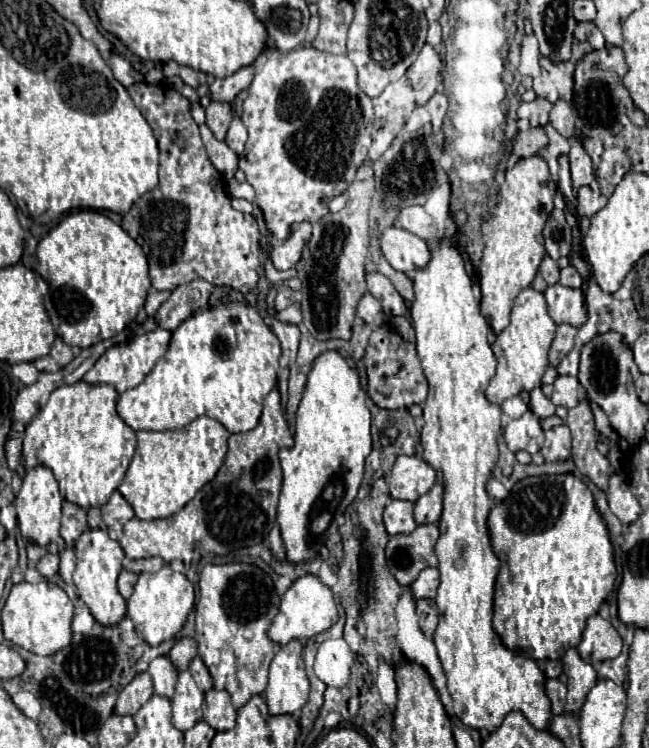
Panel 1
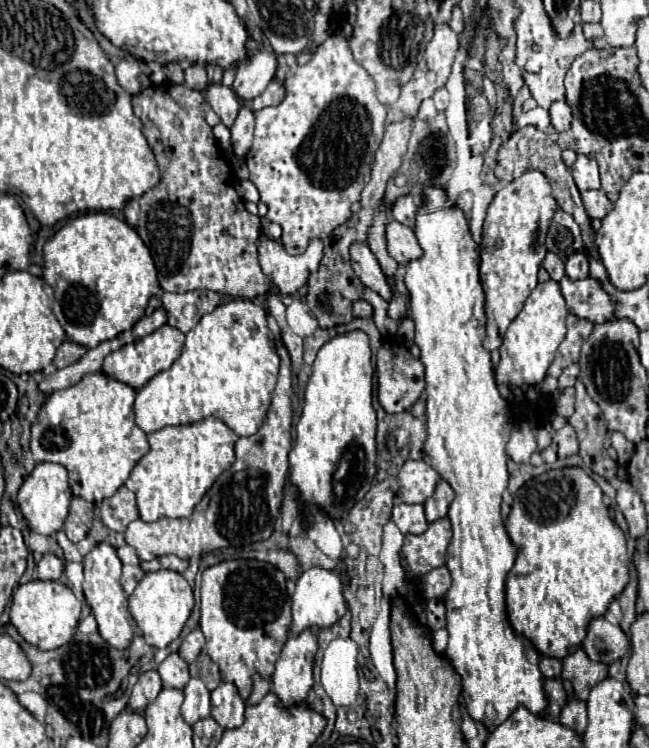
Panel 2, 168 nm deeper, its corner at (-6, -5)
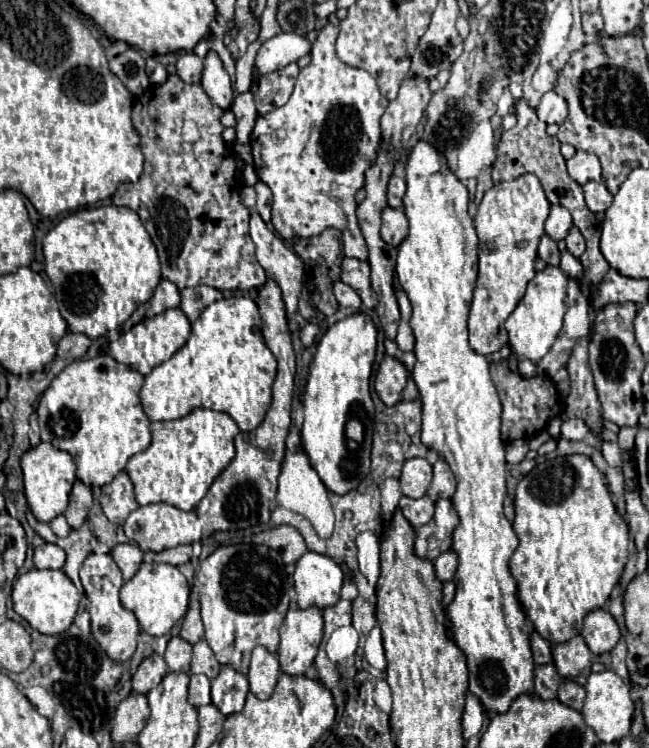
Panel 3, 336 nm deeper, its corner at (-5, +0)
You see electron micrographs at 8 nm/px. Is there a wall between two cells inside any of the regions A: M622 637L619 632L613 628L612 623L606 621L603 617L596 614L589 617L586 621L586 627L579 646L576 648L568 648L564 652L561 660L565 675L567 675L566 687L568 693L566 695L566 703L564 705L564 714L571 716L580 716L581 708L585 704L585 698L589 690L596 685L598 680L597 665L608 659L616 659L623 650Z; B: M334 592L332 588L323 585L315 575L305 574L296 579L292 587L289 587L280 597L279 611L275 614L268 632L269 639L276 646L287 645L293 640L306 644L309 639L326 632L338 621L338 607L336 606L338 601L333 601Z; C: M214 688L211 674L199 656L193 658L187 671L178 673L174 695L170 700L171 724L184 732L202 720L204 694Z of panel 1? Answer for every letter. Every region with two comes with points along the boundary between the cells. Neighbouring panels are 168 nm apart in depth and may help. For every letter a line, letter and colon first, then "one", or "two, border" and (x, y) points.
A: two, border (576, 647), (578, 654), (584, 660), (595, 665)
B: one
C: two, border (188, 669), (196, 686), (203, 694)

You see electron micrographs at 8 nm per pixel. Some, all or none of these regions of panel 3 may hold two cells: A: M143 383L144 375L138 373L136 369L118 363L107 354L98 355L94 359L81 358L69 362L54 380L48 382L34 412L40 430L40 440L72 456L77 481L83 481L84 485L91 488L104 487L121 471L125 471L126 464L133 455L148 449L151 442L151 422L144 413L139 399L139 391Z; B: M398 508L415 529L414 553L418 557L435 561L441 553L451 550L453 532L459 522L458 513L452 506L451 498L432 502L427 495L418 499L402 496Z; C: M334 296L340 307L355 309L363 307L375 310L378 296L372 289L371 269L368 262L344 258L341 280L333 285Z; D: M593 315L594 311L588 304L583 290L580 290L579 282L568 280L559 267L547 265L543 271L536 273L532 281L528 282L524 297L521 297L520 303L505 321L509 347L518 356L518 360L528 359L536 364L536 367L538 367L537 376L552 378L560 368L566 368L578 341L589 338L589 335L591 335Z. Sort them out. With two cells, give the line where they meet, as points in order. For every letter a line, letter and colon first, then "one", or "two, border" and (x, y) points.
A: one
B: two, border (435, 502), (431, 518), (415, 530)
C: two, border (341, 280), (358, 294), (362, 306)
D: two, border (568, 280), (562, 326), (551, 347), (537, 364)

